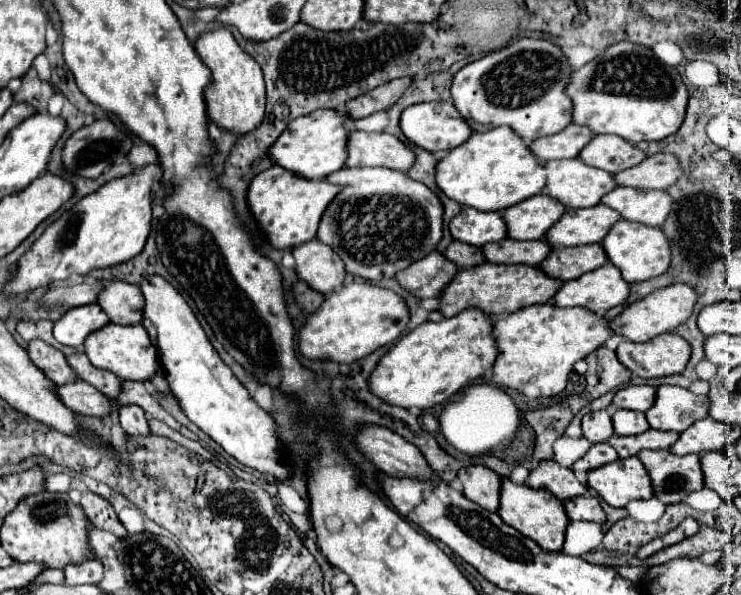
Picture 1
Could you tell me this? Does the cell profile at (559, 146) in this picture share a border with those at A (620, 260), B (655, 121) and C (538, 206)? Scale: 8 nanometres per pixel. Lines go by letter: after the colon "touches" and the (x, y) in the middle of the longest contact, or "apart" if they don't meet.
A: apart
B: touches (583, 127)
C: apart

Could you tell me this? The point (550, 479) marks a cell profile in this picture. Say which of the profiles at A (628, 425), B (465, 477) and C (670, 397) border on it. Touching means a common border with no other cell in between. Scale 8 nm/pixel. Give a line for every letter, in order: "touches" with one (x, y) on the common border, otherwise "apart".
A: apart
B: apart
C: apart

